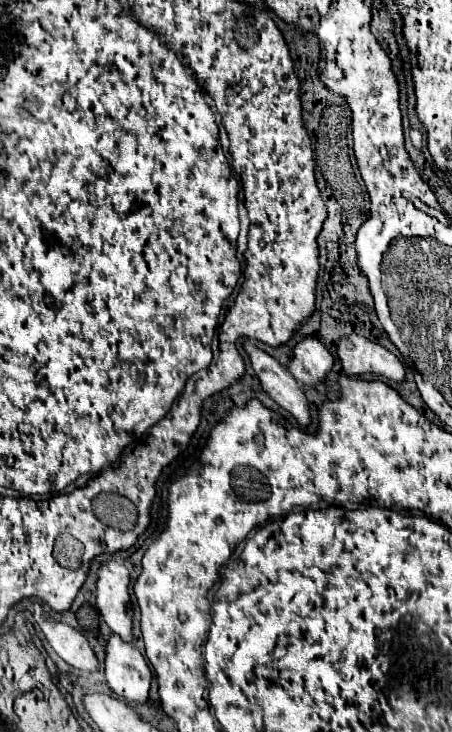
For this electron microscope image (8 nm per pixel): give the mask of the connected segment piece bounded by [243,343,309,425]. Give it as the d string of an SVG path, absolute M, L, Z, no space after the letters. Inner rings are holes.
M243 343L243 349L249 355L251 367L257 379L261 381L261 387L267 391L267 395L277 405L287 409L301 425L309 425L307 399L299 383L295 381L295 377L291 377L291 373L277 359L273 359L269 353L259 349L257 345Z

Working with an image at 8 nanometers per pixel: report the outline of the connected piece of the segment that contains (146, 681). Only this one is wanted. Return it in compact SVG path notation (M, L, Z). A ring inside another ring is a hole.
M115 633L105 645L105 677L119 697L137 703L147 701L153 673L143 655Z

